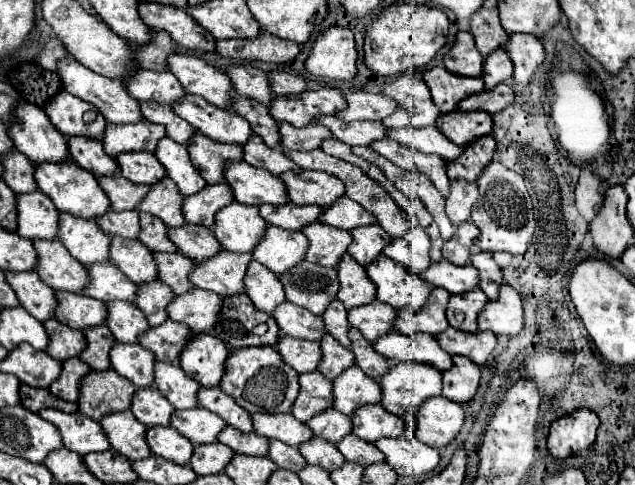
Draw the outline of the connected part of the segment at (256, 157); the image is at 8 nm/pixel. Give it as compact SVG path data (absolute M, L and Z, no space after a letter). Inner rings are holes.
M254 135L254 139L250 139L244 145L244 161L254 167L266 169L268 173L272 173L276 177L280 177L286 171L294 171L294 173L300 171L300 167L294 167L294 161L288 155L266 147L266 143L262 143L262 139L258 139L258 135Z

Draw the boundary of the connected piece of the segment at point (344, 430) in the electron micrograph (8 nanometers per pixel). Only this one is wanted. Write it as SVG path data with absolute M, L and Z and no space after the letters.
M328 409L328 411L322 411L320 415L312 417L308 423L306 423L312 433L316 437L322 437L330 443L338 443L344 435L350 435L352 433L352 419L348 419L346 415L334 411L334 409Z

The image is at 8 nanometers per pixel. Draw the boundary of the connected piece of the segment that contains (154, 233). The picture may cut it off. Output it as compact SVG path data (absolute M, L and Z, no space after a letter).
M140 213L140 241L150 249L150 251L160 251L160 253L176 253L178 249L170 243L168 239L168 227L154 215L150 213Z

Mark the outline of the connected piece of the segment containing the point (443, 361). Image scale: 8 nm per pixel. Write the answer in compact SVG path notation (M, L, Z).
M390 331L390 335L382 335L374 343L374 349L394 363L398 361L426 363L436 367L442 373L452 367L452 357L440 347L436 337L426 333L414 333L408 337L408 335Z

